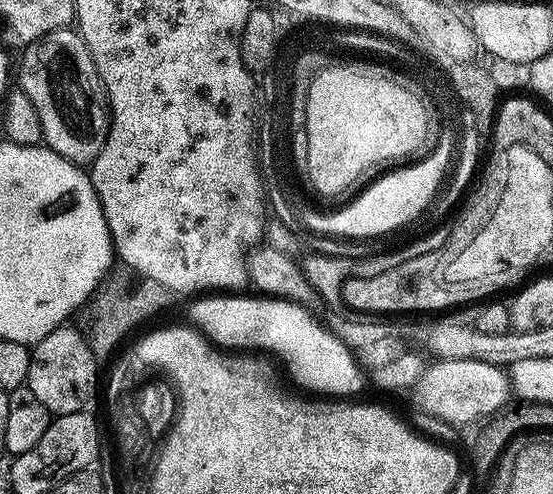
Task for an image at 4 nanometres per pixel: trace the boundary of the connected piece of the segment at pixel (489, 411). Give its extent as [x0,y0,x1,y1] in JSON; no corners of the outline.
[411,360,511,428]

